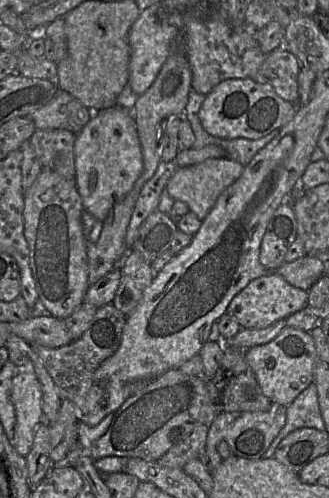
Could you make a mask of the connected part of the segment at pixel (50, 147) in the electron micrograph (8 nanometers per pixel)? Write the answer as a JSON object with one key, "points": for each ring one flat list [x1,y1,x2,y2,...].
{"points":[[36,129,29,139,42,168,55,171,66,179,76,178,75,140,76,134,65,129]]}

